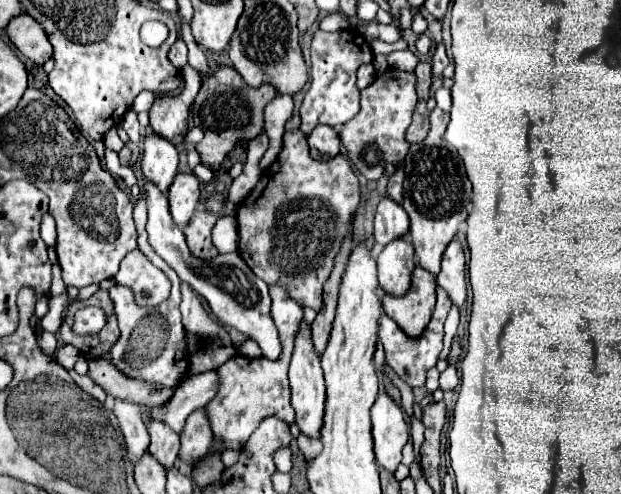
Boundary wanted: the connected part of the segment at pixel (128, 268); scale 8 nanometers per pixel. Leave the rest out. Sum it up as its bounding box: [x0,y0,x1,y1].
[114,249,170,307]

